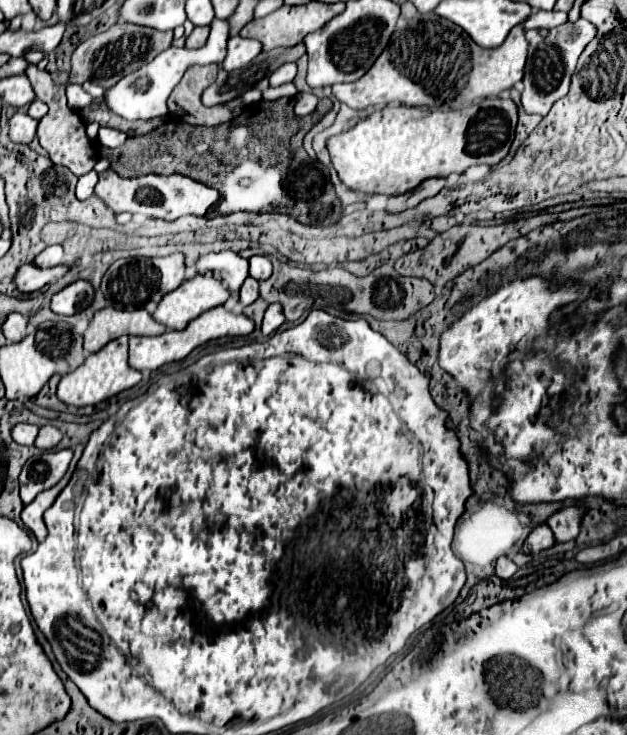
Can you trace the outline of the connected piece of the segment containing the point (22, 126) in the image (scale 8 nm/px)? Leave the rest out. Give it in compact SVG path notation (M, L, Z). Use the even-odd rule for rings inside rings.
M15 113L9 119L9 137L17 143L31 143L37 133L37 121L27 113Z

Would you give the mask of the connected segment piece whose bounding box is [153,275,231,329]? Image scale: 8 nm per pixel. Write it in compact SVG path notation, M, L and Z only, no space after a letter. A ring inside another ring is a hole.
M195 275L167 293L159 301L153 317L169 329L185 329L189 321L207 309L223 305L229 295L231 293L213 275Z

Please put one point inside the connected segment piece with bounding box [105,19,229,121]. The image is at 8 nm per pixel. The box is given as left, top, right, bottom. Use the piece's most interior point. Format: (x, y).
(141, 95)

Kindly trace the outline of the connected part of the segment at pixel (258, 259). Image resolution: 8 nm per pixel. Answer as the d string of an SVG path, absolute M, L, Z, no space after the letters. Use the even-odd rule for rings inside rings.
M255 255L249 259L249 275L257 281L265 281L269 275L273 273L273 265L267 257L261 257L261 255Z

